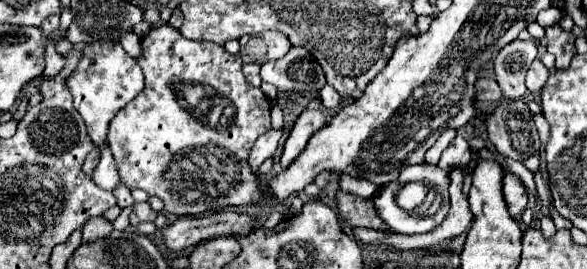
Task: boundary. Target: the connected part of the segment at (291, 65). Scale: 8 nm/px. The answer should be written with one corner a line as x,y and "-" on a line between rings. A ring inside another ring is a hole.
293,46
283,58
269,60
261,66
263,82
273,84
281,92
317,94
325,84
325,74
319,62
301,46

